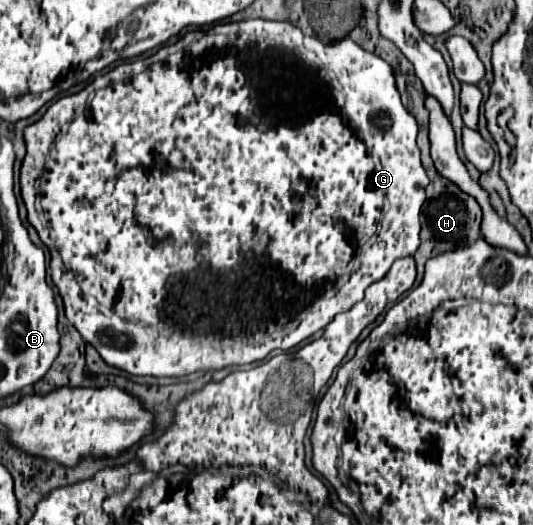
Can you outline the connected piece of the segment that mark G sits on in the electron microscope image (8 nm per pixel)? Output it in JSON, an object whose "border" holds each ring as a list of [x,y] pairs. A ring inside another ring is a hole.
{"border":[[[242,20],[242,22],[228,22],[228,24],[218,24],[212,26],[208,30],[196,30],[196,32],[188,32],[186,36],[182,36],[176,44],[172,46],[164,46],[160,48],[154,56],[148,56],[144,60],[136,60],[130,64],[120,64],[114,70],[94,78],[92,84],[88,84],[82,92],[74,94],[74,96],[66,96],[62,100],[58,100],[56,104],[52,104],[48,108],[48,112],[34,124],[30,124],[24,130],[24,140],[26,140],[26,158],[22,162],[22,170],[20,170],[20,180],[24,180],[24,190],[28,190],[26,202],[30,202],[30,206],[26,206],[28,210],[28,222],[32,226],[36,226],[38,234],[42,236],[42,240],[48,244],[50,252],[52,252],[52,262],[50,262],[50,270],[52,270],[52,282],[58,286],[60,296],[64,300],[64,310],[66,310],[66,318],[68,322],[72,322],[78,332],[82,334],[82,338],[86,342],[90,342],[98,354],[104,358],[106,364],[116,366],[128,374],[136,374],[136,376],[184,376],[190,372],[208,372],[208,370],[220,370],[224,366],[232,366],[232,364],[252,364],[252,362],[260,362],[264,360],[272,350],[292,350],[296,348],[300,342],[312,338],[316,332],[324,330],[326,324],[330,324],[334,320],[336,314],[346,312],[348,308],[352,308],[358,300],[362,300],[364,290],[374,284],[376,280],[382,280],[388,270],[392,268],[392,264],[404,256],[414,256],[414,252],[420,246],[420,208],[426,200],[424,188],[428,186],[430,178],[420,162],[420,148],[416,144],[416,136],[418,136],[418,124],[416,118],[402,106],[400,102],[400,94],[396,90],[394,84],[394,74],[388,62],[384,62],[382,58],[378,58],[376,54],[364,50],[362,46],[358,46],[356,42],[352,42],[350,38],[338,40],[334,44],[324,44],[318,38],[306,36],[302,34],[300,28],[292,26],[290,22],[270,22],[270,20]],[[34,182],[38,182],[38,192],[40,192],[40,208],[42,208],[42,216],[38,212],[38,208],[34,206],[36,198],[36,186]],[[356,256],[356,272],[352,272],[352,260]]]}

